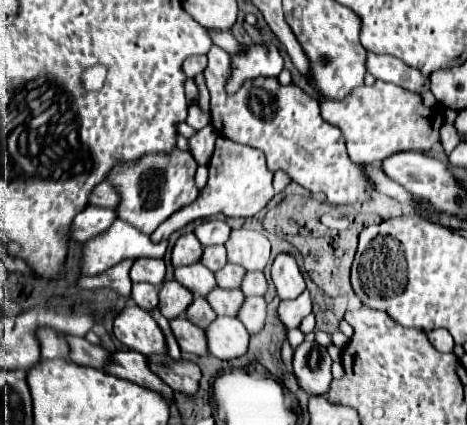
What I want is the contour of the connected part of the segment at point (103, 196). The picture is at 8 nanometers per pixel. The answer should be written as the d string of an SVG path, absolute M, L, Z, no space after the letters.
M101 182L89 194L89 204L103 206L103 208L115 208L117 206L117 192L113 192L113 186L109 186L109 182Z

